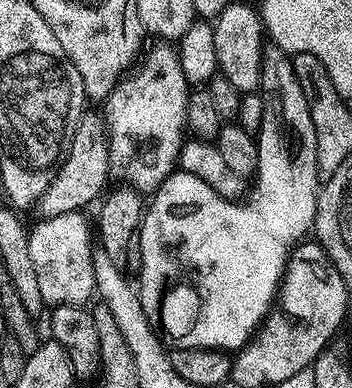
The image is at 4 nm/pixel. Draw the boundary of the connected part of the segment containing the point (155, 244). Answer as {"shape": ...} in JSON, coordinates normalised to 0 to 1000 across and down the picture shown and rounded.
{"shape":[[[759,116],[747,124],[736,219],[753,237],[753,291],[730,340],[736,436],[713,515],[710,508],[699,518],[642,513],[605,497],[571,456],[500,438],[415,526],[389,598],[395,668],[406,675],[389,747],[423,827],[489,897],[682,899],[699,892],[741,825],[761,814],[759,799],[787,763],[821,649],[869,608],[861,606],[869,595],[875,603],[886,593],[912,490],[901,343],[889,343],[884,271],[855,229],[855,209],[844,209],[827,155],[830,144],[795,121]]]}

